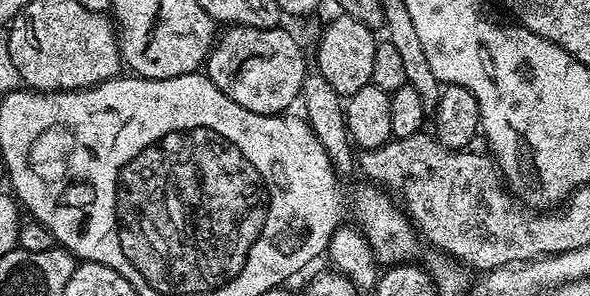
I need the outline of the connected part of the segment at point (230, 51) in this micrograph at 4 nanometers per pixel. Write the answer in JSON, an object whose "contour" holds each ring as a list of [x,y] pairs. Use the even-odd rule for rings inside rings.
{"contour":[[[244,25],[224,28],[207,56],[205,76],[233,103],[245,107],[245,111],[266,117],[286,114],[290,110],[287,108],[300,100],[309,66],[298,39],[283,28],[258,29]]]}

